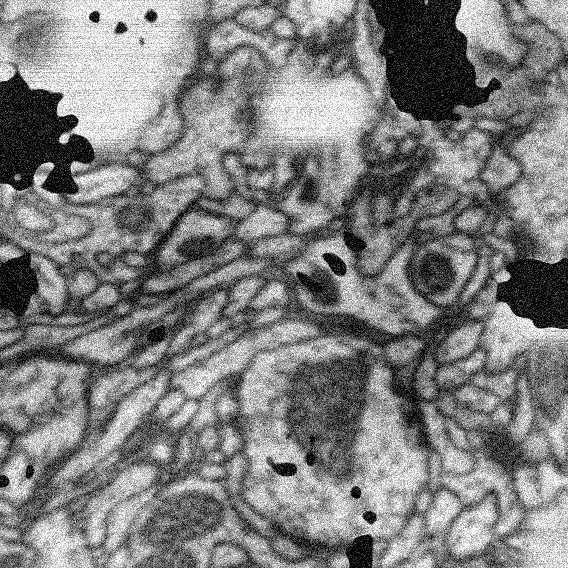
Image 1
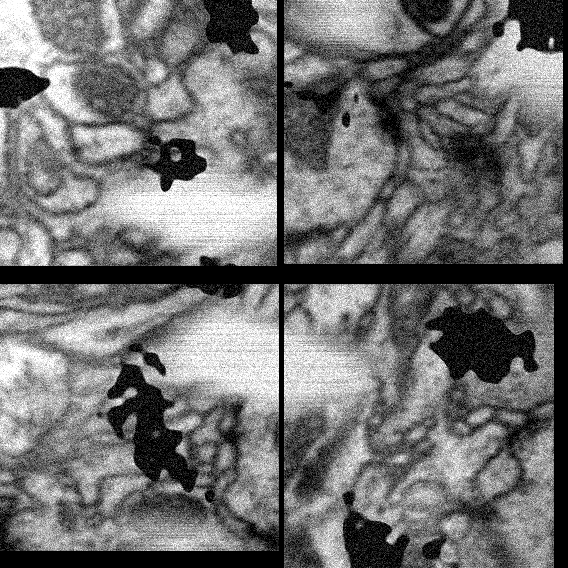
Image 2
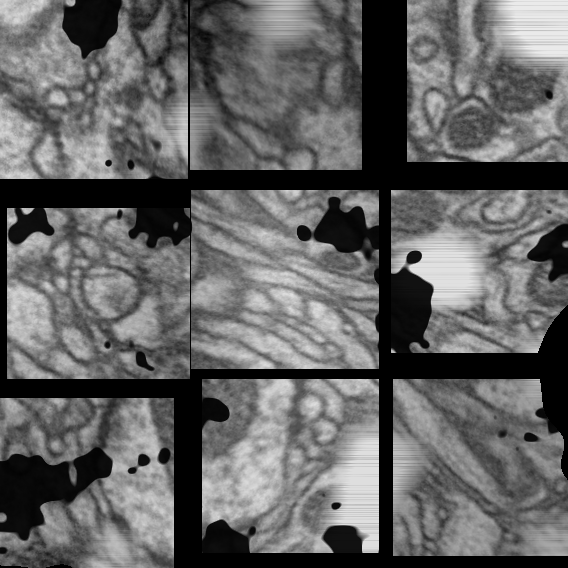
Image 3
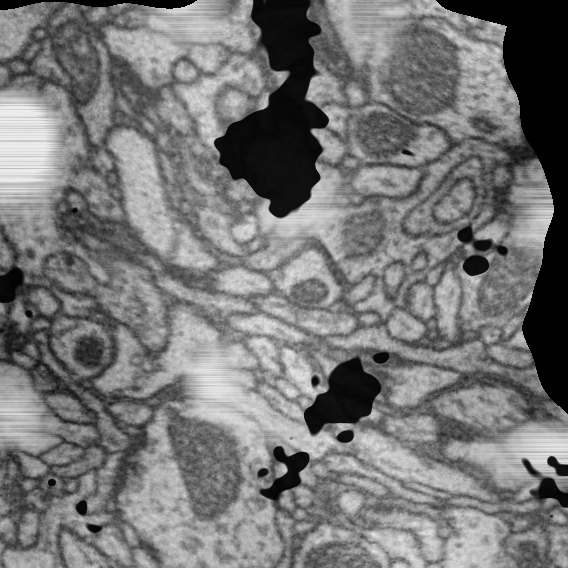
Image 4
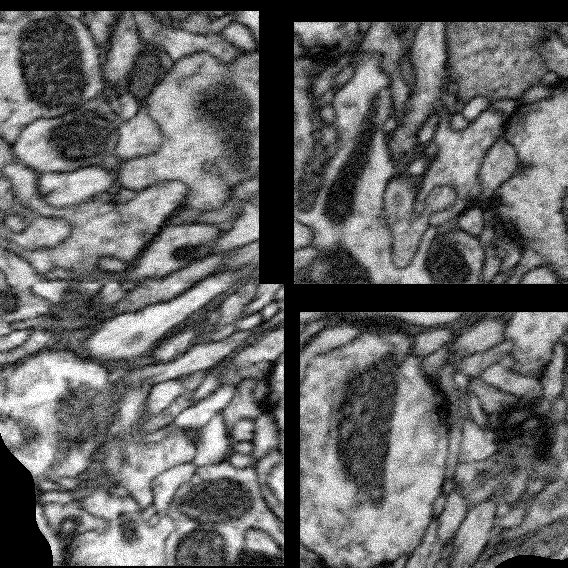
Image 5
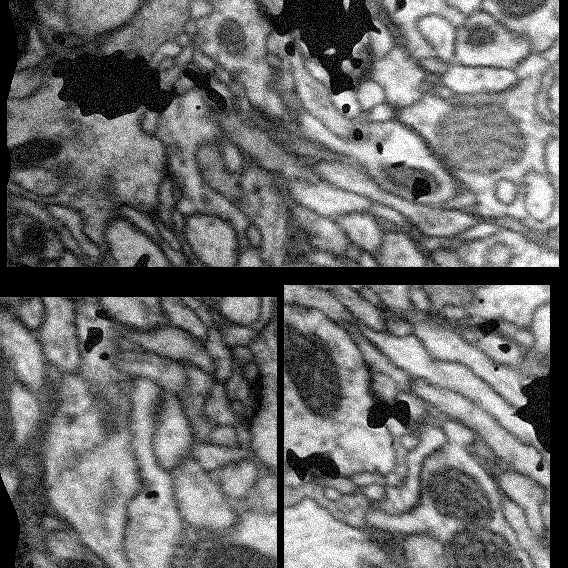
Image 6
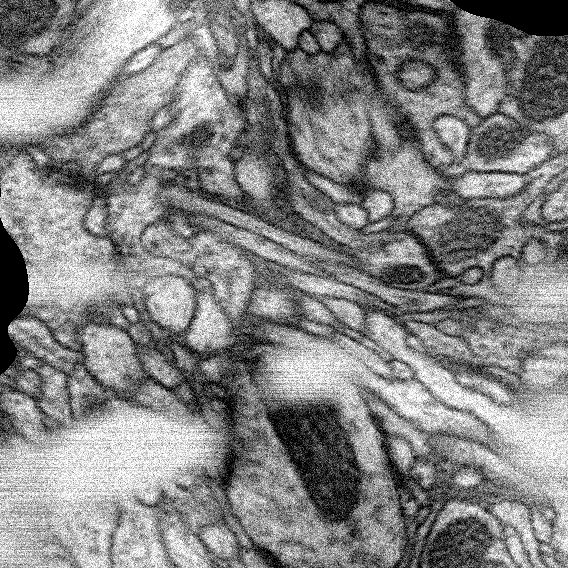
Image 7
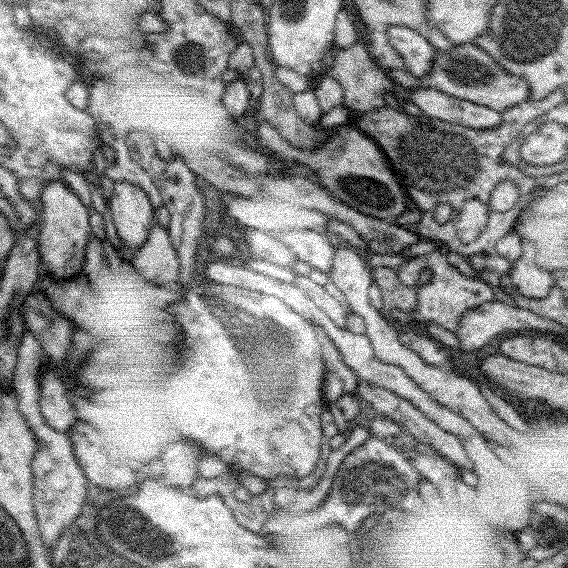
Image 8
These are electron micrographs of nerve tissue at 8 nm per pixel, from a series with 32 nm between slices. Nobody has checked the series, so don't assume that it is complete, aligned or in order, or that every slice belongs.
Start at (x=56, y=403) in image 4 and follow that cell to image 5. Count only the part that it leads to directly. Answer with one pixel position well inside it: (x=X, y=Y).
(x=482, y=337)

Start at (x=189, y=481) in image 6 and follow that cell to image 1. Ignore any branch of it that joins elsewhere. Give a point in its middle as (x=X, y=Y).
(x=470, y=534)

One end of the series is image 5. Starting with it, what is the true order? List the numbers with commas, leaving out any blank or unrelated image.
5, 2, 1, 4, 3, 7, 8, 6

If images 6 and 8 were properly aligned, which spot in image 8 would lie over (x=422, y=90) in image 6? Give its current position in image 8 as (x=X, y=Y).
(x=383, y=98)

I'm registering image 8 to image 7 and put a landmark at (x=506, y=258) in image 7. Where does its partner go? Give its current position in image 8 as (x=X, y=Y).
(x=476, y=200)

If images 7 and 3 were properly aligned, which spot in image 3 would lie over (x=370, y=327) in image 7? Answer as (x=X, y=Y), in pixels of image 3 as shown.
(x=307, y=312)

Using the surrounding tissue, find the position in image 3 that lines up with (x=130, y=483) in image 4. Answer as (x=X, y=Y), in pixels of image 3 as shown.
(x=111, y=448)

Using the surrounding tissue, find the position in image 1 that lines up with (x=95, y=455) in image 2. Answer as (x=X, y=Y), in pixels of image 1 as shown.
(x=103, y=485)

